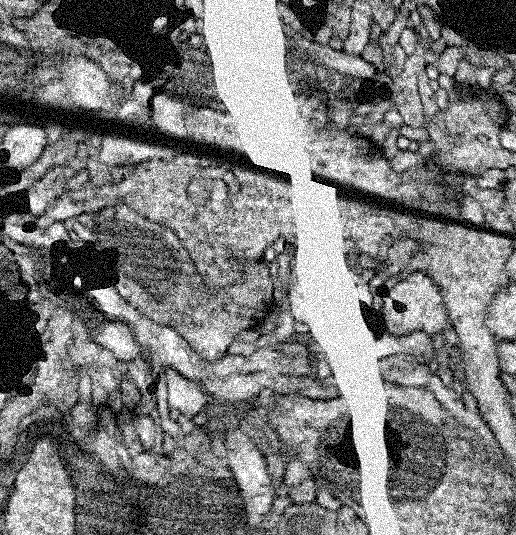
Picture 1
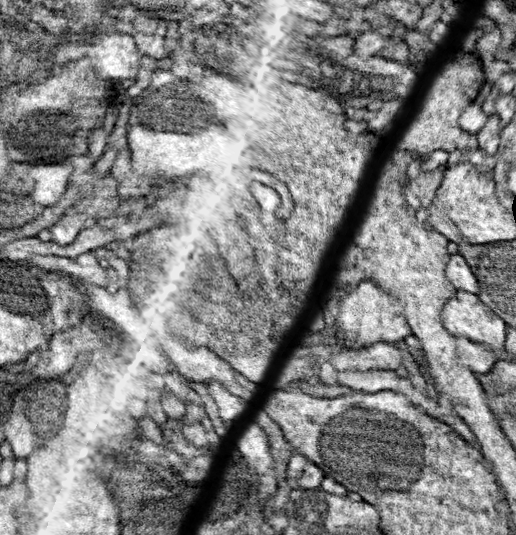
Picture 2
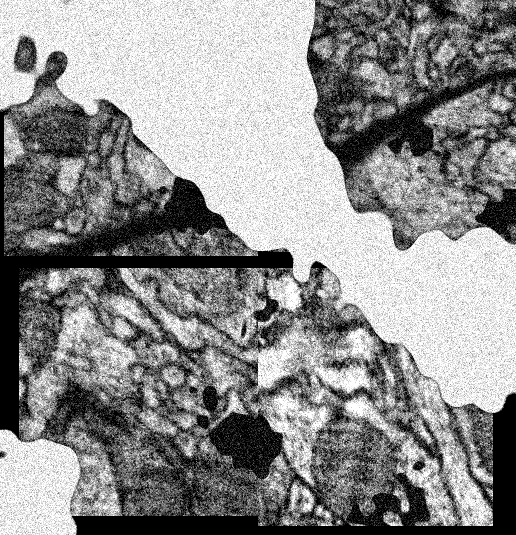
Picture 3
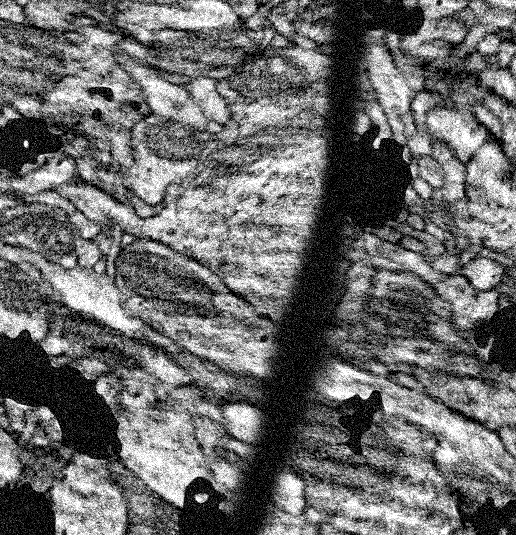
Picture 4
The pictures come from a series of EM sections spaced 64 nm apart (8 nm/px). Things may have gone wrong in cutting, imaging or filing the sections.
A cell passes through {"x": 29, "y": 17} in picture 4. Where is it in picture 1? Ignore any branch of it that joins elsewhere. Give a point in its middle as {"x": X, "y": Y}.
{"x": 47, "y": 34}

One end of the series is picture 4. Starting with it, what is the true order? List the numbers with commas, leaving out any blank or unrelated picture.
4, 1, 2, 3

